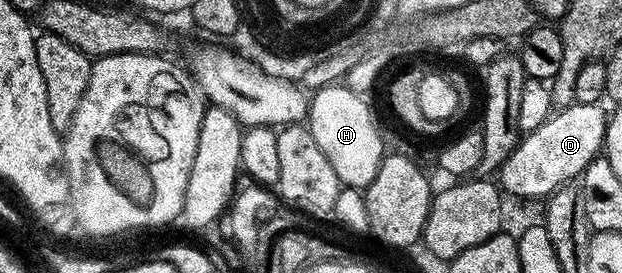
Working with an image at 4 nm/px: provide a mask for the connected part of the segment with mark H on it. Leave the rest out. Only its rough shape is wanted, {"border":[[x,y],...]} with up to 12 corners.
{"border":[[313,94],[310,134],[347,189],[376,179],[384,150],[367,98]]}

